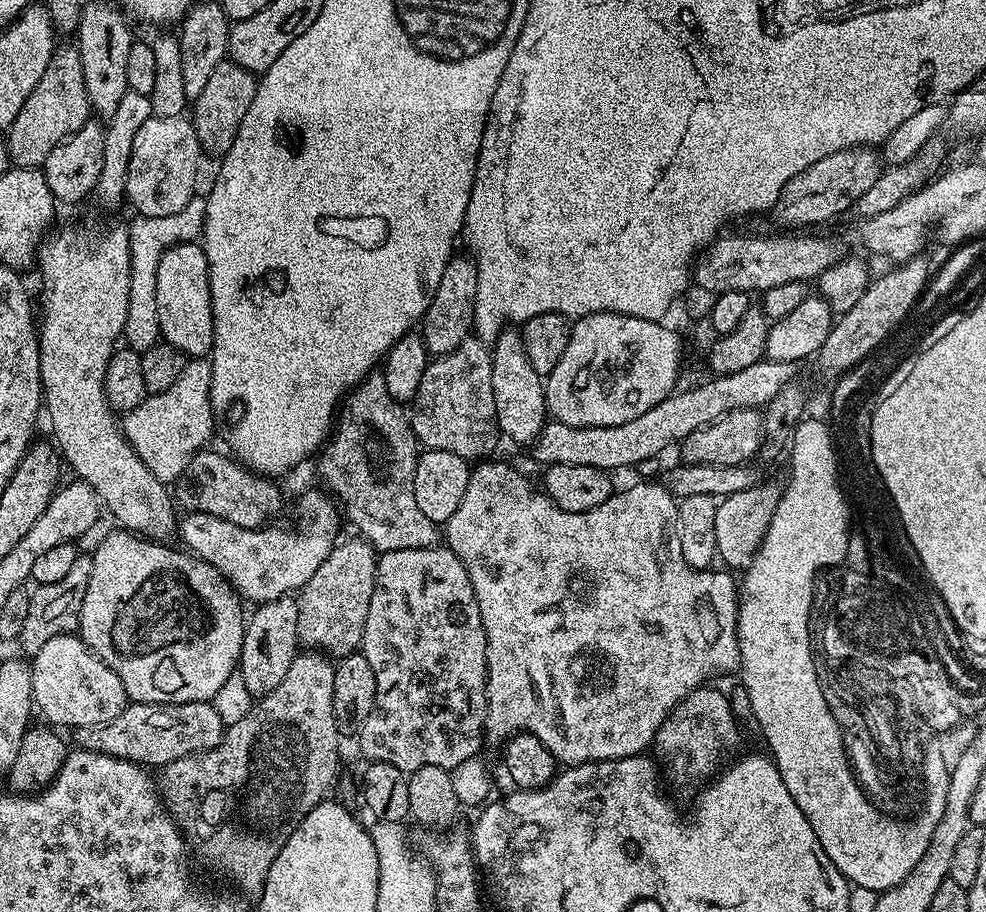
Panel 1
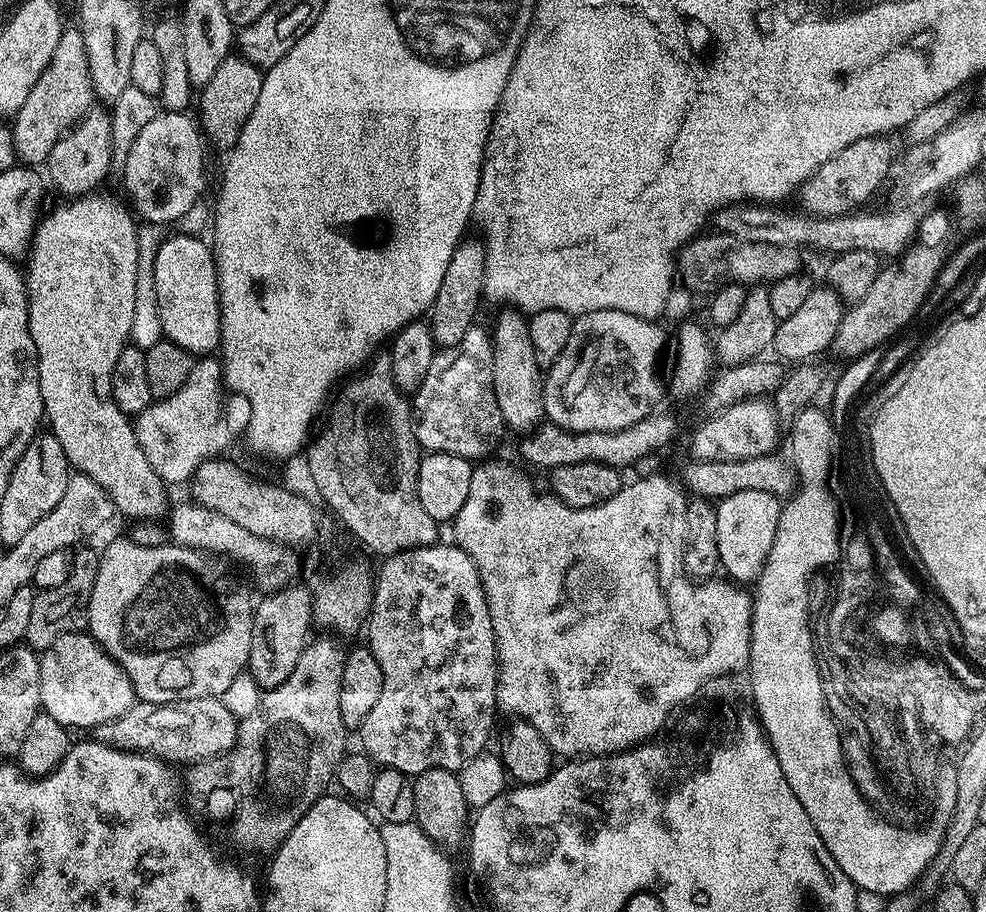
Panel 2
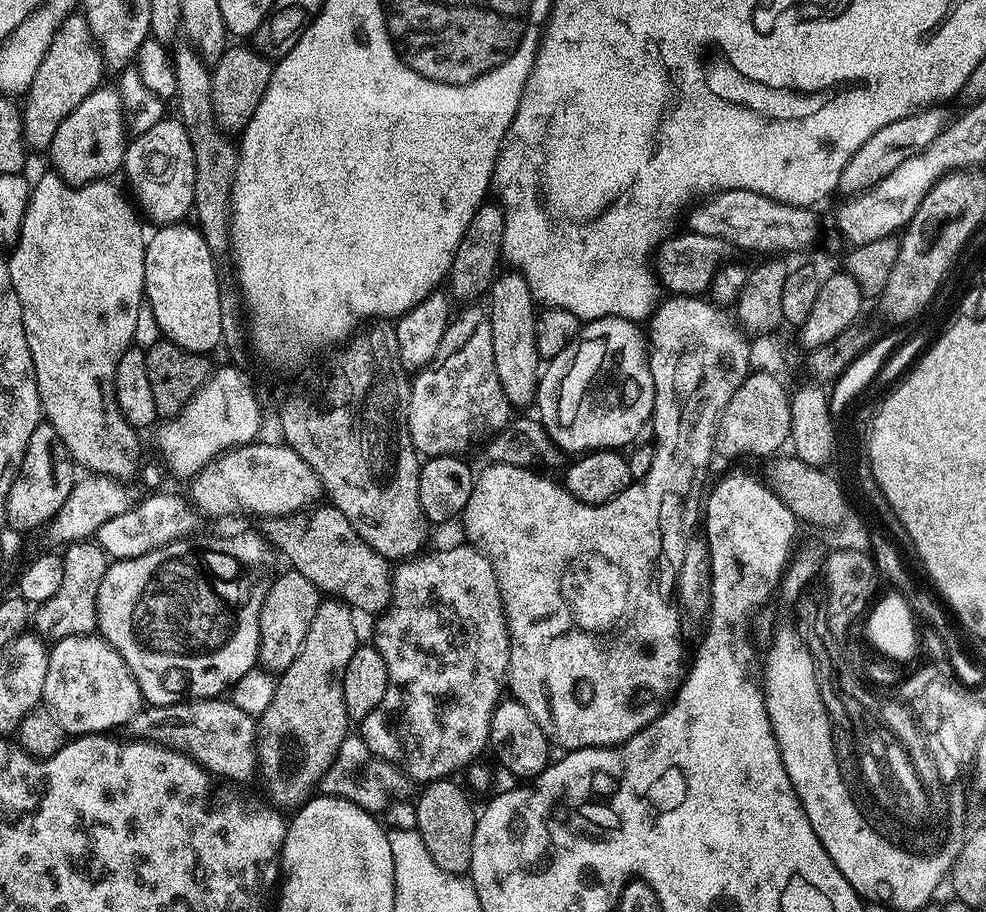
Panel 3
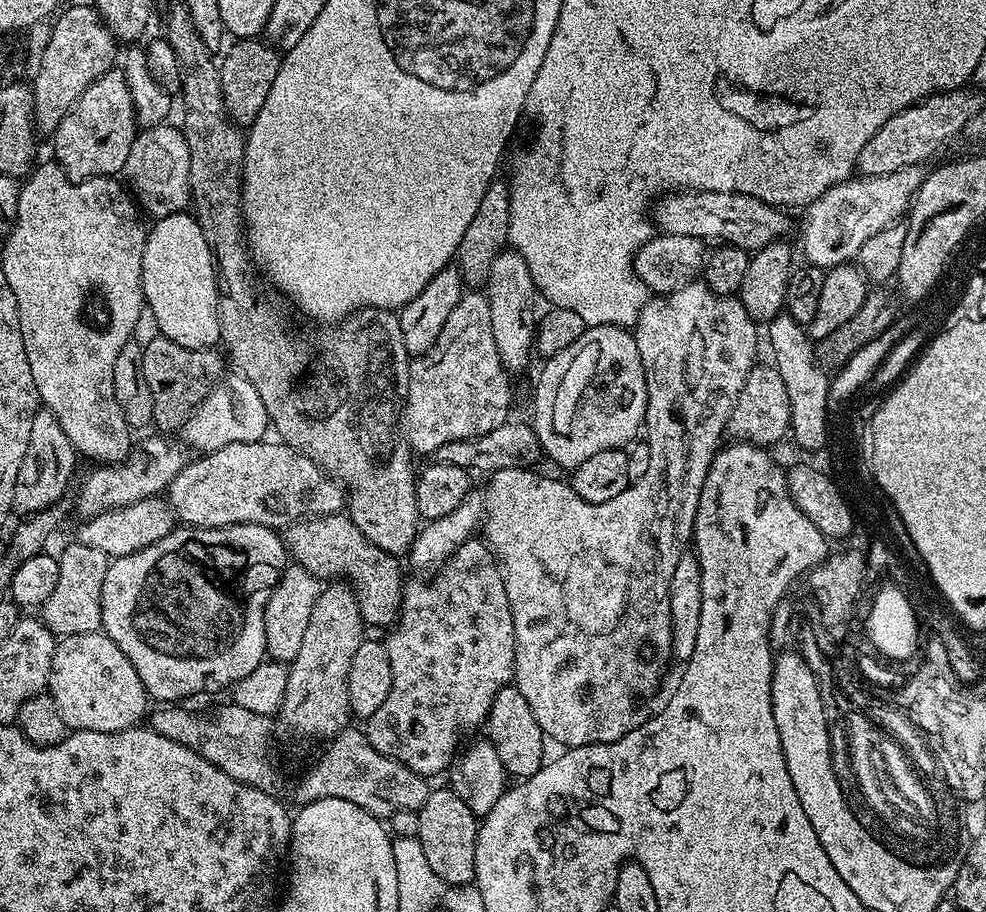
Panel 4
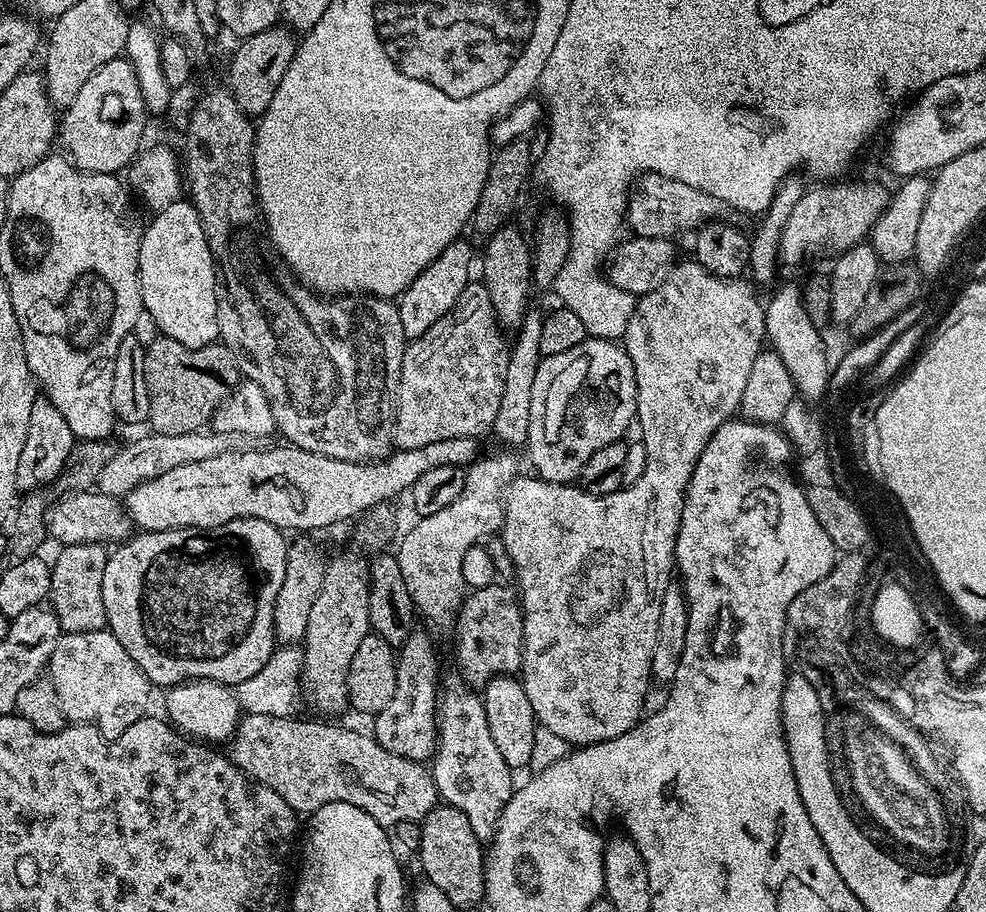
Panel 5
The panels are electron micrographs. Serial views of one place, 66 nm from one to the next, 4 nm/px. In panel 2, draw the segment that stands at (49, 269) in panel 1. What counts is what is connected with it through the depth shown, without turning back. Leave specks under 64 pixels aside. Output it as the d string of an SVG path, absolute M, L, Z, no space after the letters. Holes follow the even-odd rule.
M89 194L69 199L67 202L60 202L52 213L41 215L36 232L32 236L32 243L26 253L28 260L28 272L24 276L24 288L28 292L28 325L30 326L30 338L34 338L36 347L36 358L38 360L38 378L40 379L40 389L42 390L42 402L44 403L44 414L47 427L52 436L58 438L58 443L62 445L62 450L66 450L66 458L69 465L79 475L94 478L98 486L106 490L106 494L112 500L113 509L124 516L132 517L135 521L144 522L149 518L156 518L160 512L160 507L164 504L164 491L166 485L160 476L146 462L146 454L142 454L142 446L138 446L136 429L133 421L125 416L122 410L114 402L112 393L112 375L114 374L114 362L118 362L118 354L122 354L124 348L129 347L132 327L134 326L134 302L136 301L136 287L138 286L138 270L140 269L140 236L136 233L136 224L133 213L129 205L123 204L120 200L115 200L112 196L100 196L101 194Z

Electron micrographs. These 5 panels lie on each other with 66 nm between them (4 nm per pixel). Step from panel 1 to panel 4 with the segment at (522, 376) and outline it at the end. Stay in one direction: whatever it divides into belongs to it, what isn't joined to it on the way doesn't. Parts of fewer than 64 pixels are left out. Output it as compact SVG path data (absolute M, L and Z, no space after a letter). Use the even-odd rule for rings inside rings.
M502 250L497 254L490 266L486 295L490 306L490 330L494 330L494 346L498 346L498 356L509 373L520 372L527 366L528 359L534 356L538 319L536 304L532 301L537 299L538 293L530 278L530 266L526 266L522 254L511 250Z

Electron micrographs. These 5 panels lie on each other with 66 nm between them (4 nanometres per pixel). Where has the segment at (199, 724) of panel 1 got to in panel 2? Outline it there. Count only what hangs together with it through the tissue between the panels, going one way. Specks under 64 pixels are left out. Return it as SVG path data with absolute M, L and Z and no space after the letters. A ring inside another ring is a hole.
M207 696L193 700L179 700L169 704L137 702L132 705L130 710L126 710L126 714L96 727L94 738L99 744L117 748L123 752L143 752L145 756L156 756L173 766L181 766L180 764L195 766L206 764L209 760L216 760L231 752L236 745L237 729L238 719L223 705L222 700L215 696Z

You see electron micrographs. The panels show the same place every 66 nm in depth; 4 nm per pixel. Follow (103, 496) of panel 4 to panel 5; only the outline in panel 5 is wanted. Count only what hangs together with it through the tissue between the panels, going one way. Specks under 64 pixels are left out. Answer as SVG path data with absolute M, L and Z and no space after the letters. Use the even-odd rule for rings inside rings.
M201 430L190 434L152 432L147 435L130 441L125 448L117 447L113 451L110 462L106 462L102 474L98 474L95 487L99 492L107 496L123 498L130 490L134 490L134 486L142 486L142 482L158 478L160 474L166 474L166 470L174 470L174 466L186 466L186 462L203 462L205 458L214 458L229 450L243 449L246 444L245 437L215 430Z

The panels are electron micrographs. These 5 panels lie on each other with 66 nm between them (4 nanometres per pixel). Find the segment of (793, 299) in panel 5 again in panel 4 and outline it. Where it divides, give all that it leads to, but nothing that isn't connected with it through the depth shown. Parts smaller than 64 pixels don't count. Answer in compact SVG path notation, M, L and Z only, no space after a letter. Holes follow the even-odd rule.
M781 314L767 321L766 338L774 346L774 366L782 374L786 394L790 394L790 436L793 441L804 444L821 444L830 435L830 407L828 388L830 376L817 364L814 341L808 329L793 316Z

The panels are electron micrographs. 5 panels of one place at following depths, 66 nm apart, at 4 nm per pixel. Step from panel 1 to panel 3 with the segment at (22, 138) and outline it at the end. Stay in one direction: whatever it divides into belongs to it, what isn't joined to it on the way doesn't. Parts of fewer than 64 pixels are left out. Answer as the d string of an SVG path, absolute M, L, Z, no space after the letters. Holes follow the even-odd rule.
M82 14L68 16L58 26L57 34L46 50L42 64L26 93L25 104L22 104L24 118L24 143L29 149L47 150L58 134L58 126L95 88L101 87L100 80L106 73L106 65L100 48L90 34L90 26Z

